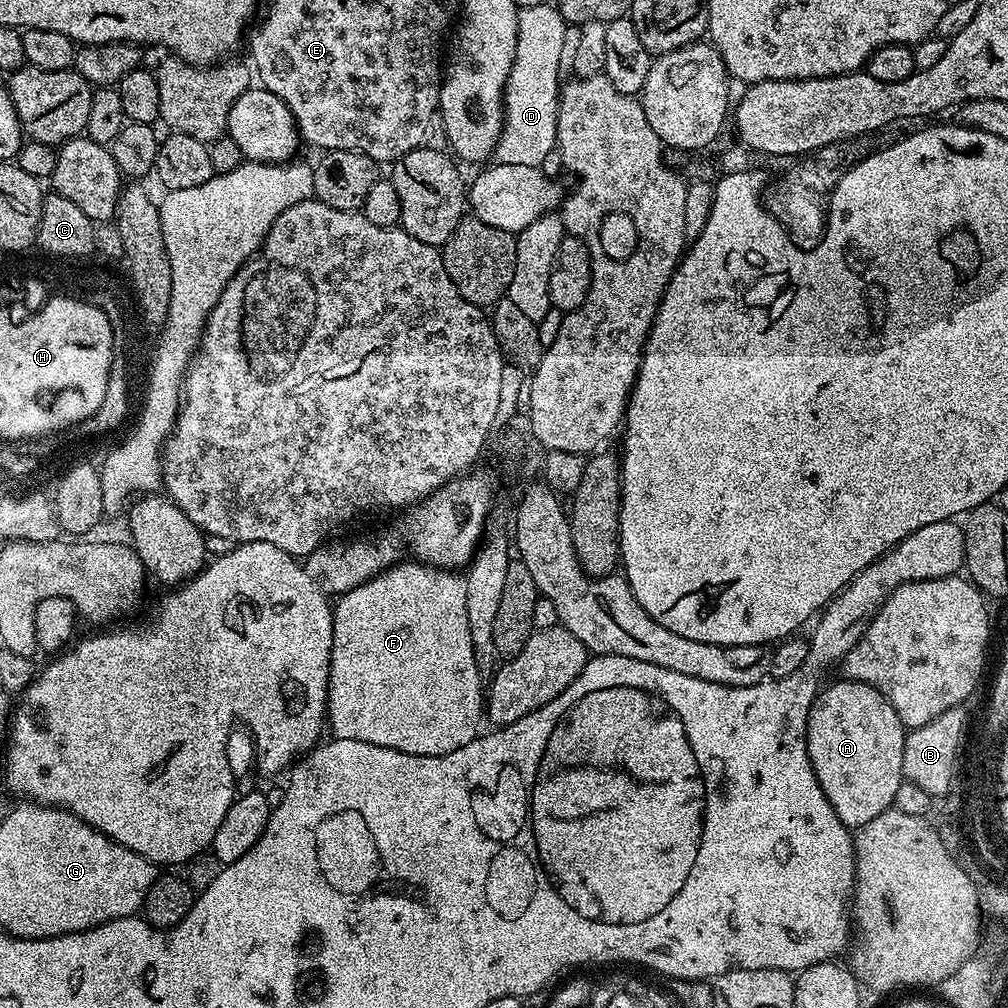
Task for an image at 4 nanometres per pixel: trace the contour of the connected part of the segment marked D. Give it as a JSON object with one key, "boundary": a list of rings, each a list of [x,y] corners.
{"boundary":[[[552,2],[526,6],[519,9],[519,14],[514,62],[504,87],[504,129],[496,143],[494,160],[497,164],[538,168],[546,156],[558,148],[556,127],[562,87],[558,62],[568,25]]]}

